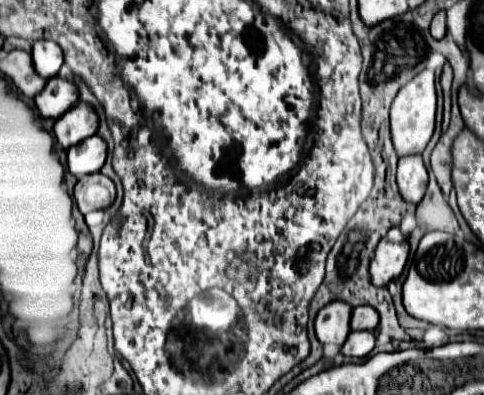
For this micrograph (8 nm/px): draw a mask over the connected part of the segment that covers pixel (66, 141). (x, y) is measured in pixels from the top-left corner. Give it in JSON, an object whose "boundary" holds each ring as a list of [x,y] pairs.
{"boundary":[[[77,103],[75,107],[71,107],[65,115],[61,115],[55,121],[53,127],[53,133],[63,149],[81,143],[83,139],[95,135],[95,131],[97,131],[97,115],[85,103]]]}

